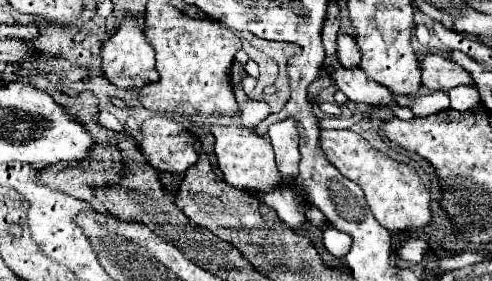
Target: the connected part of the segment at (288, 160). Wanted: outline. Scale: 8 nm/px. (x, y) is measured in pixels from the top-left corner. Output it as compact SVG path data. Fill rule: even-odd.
M286 118L282 122L274 122L268 128L268 138L276 154L276 166L282 178L296 178L298 176L298 128L294 118Z

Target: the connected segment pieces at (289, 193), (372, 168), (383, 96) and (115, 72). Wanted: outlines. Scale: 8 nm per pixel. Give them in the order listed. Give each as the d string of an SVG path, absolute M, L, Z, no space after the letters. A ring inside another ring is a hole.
M284 186L284 188L278 188L274 192L264 192L258 196L264 204L268 204L270 208L274 208L278 212L280 220L286 226L296 228L296 226L302 226L306 222L306 216L304 216L306 206L292 186Z
M322 130L320 148L326 158L340 170L344 178L356 182L370 206L376 220L390 232L400 232L408 228L424 228L430 224L430 192L422 186L416 170L408 164L394 162L380 152L372 150L370 144L352 130Z
M326 56L320 68L332 70L332 80L346 94L348 100L372 104L372 106L386 106L394 112L396 118L402 118L402 120L410 120L414 116L410 112L410 108L402 108L396 104L396 100L388 88L370 80L360 68L342 68L338 56Z
M126 18L124 24L120 26L120 30L116 30L116 34L112 34L104 42L104 48L100 52L102 60L104 60L104 74L110 82L114 82L114 86L140 90L140 88L160 80L160 76L154 68L154 48L148 44L142 24L144 22L138 18Z

